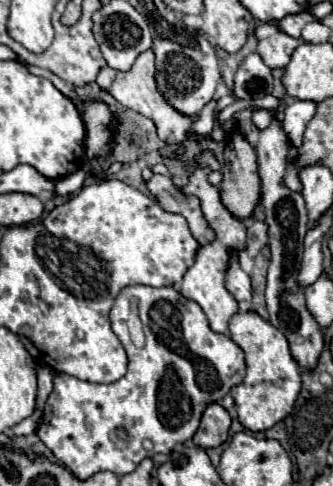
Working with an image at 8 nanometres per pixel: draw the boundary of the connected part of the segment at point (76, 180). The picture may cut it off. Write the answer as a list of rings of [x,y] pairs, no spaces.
[[[76,170],[74,174],[68,174],[66,178],[56,180],[56,194],[60,196],[74,194],[76,190],[82,188],[82,182],[84,182],[84,170]]]

